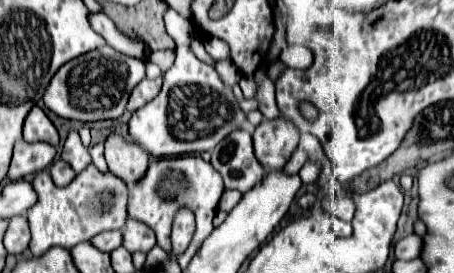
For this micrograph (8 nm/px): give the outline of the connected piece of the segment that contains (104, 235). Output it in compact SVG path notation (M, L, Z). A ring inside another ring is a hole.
M113 230L113 232L101 232L97 236L93 236L89 240L97 250L101 252L111 252L115 248L121 246L121 230Z

